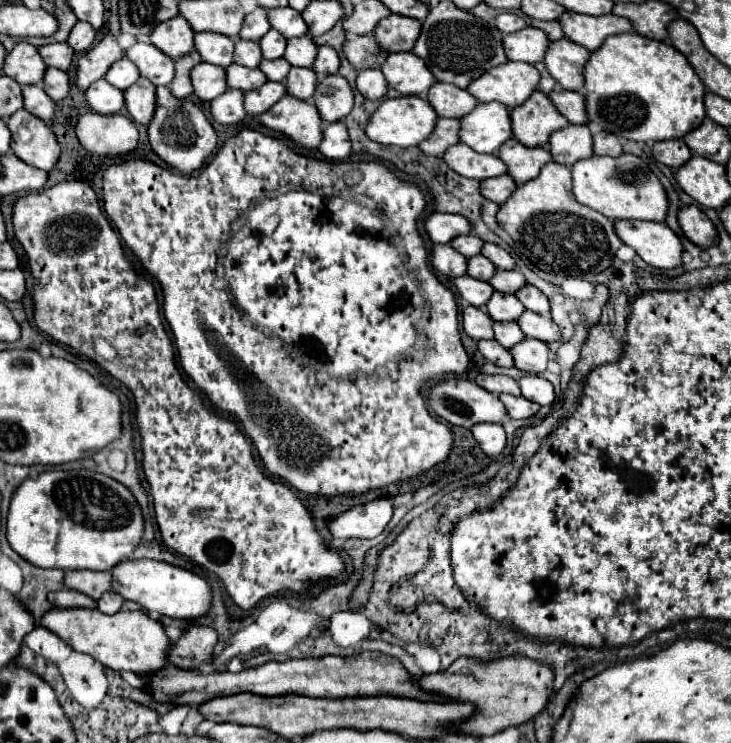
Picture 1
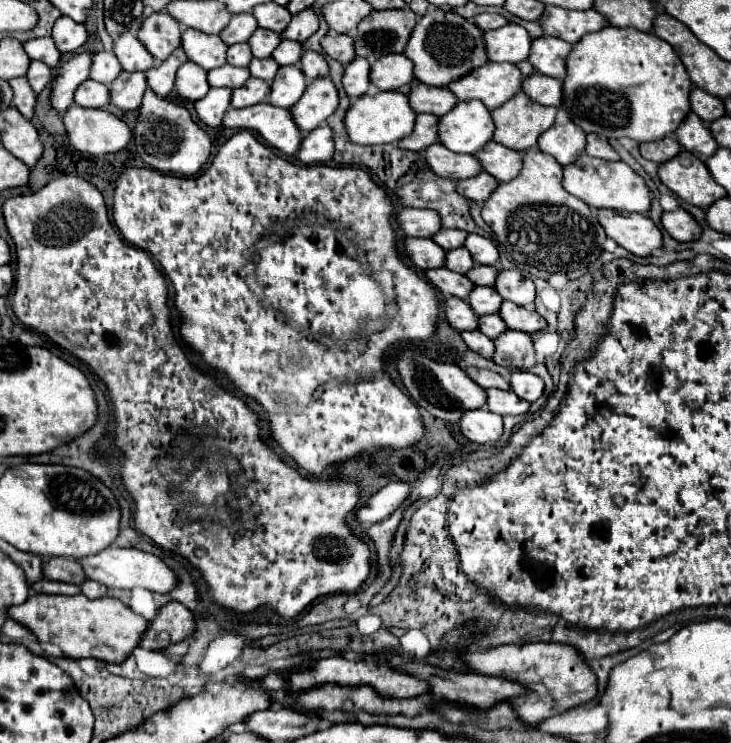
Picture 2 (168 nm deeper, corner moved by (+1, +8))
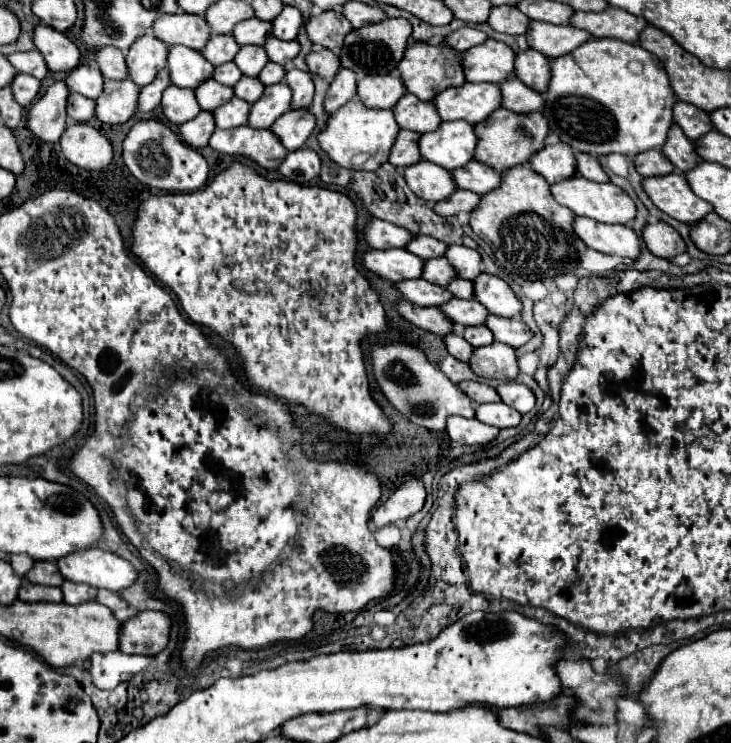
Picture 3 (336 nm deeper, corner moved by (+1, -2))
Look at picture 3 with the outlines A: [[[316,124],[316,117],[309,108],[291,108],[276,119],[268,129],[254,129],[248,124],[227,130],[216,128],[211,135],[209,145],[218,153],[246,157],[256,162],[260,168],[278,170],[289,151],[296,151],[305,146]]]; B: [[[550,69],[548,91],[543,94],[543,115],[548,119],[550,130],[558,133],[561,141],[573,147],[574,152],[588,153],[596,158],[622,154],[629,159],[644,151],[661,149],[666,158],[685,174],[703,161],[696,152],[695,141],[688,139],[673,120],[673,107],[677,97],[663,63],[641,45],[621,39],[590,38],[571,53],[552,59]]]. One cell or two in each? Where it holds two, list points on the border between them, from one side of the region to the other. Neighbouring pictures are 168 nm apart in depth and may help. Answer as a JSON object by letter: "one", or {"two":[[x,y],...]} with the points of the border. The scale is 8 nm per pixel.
{"A":{"two":[[268,128],[279,139],[289,150]]},"B":{"two":[[675,122],[667,130],[667,136],[661,148]]}}

